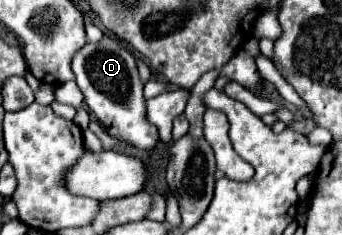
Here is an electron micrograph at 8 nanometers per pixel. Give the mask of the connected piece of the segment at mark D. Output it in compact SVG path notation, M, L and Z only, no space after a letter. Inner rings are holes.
M106 34L100 42L88 42L76 56L72 58L72 72L76 76L76 84L80 92L84 94L84 102L88 104L90 112L96 116L96 120L102 122L102 126L108 130L108 134L140 148L140 150L154 150L158 144L158 128L146 120L146 108L142 98L142 84L138 78L138 68L134 56L126 50L126 46L118 40L114 40L110 34Z

